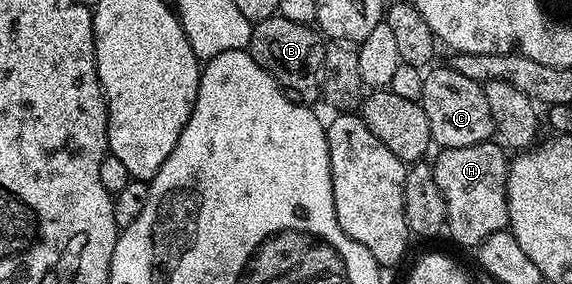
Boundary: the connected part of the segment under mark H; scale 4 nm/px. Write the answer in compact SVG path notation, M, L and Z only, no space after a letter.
M494 140L482 141L479 145L469 147L453 147L452 149L439 149L439 158L433 161L437 187L441 187L441 195L445 199L447 212L446 236L451 236L459 245L478 247L482 241L489 239L497 231L507 229L507 170L509 157L502 144Z

